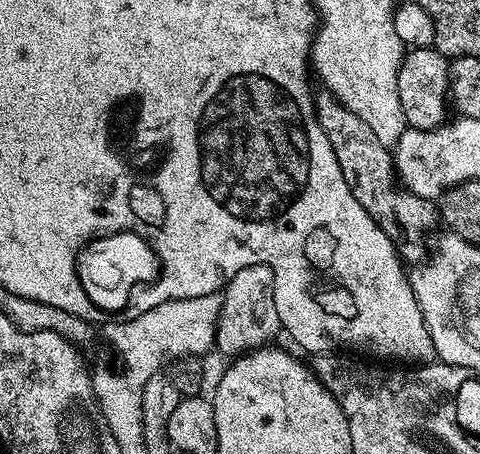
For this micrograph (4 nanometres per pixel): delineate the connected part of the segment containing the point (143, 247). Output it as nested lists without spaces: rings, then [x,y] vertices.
[[[135,234],[100,236],[88,242],[78,255],[78,275],[89,300],[99,311],[120,310],[138,284],[155,281],[160,273],[158,255],[144,238]]]

